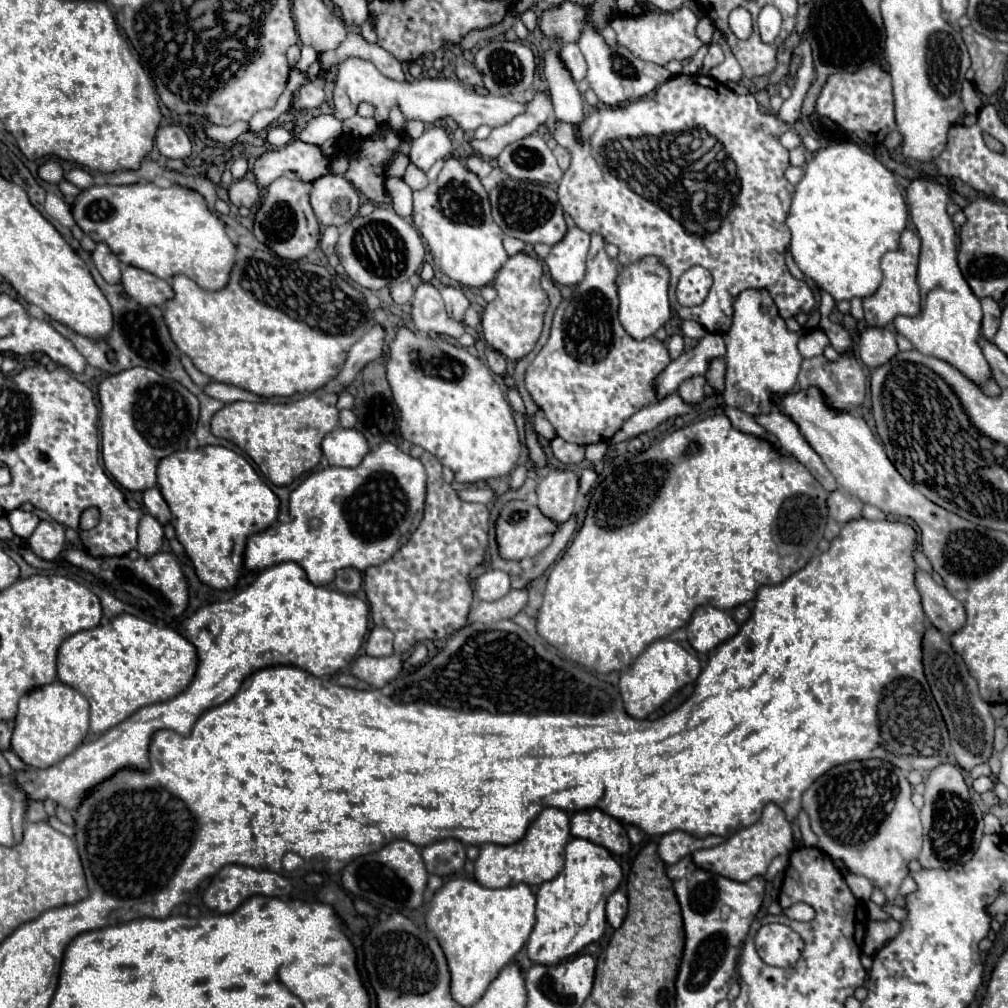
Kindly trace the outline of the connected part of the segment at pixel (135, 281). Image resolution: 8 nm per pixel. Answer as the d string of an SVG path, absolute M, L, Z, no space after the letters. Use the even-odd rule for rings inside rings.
M132 266L122 268L122 286L126 294L142 306L162 306L166 300L174 298L174 290L166 280Z

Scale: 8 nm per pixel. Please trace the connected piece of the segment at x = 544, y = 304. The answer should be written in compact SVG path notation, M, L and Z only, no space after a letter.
M520 252L510 256L508 262L500 268L498 276L494 278L494 288L498 292L496 300L490 302L482 314L482 334L486 342L500 354L510 360L520 360L532 352L534 344L542 332L542 318L548 310L548 296L540 286L542 278L542 264Z

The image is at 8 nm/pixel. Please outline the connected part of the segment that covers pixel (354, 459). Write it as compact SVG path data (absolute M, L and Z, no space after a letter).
M336 428L322 442L322 452L330 466L356 468L368 454L368 442L358 430Z

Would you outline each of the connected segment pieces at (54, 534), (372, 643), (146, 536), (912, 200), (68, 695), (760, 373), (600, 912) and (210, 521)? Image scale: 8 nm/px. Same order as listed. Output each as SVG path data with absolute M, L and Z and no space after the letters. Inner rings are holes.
M40 522L34 534L28 538L30 548L44 560L54 560L66 544L64 526L58 522Z
M374 626L368 640L366 640L366 654L368 656L390 656L394 634L384 626Z
M144 514L138 526L138 554L142 556L156 554L162 546L162 540L164 540L164 530L160 522L154 516Z
M914 180L906 190L908 206L912 222L916 224L916 231L921 240L921 250L918 263L917 282L922 298L928 297L922 311L914 318L898 316L894 326L898 334L906 336L914 348L922 354L940 358L954 368L958 368L968 380L972 380L986 396L998 396L1000 386L992 378L992 370L978 346L980 340L980 322L982 322L982 308L980 300L972 294L970 286L966 284L957 261L957 236L952 218L946 212L948 192L930 180Z
M54 682L36 688L22 696L16 714L16 728L12 734L12 750L22 758L24 764L34 768L48 768L72 754L88 734L90 706L88 700L74 688Z
M746 290L734 304L734 320L724 336L726 342L726 392L722 402L744 408L750 416L770 414L776 406L774 396L786 396L796 384L802 356L798 352L800 336L790 332L778 316L776 304L766 290Z
M582 838L568 842L562 874L564 876L544 882L536 894L536 926L528 938L526 952L532 962L542 966L556 966L556 962L572 958L604 934L606 898L622 880L616 858L606 848Z
M224 446L178 450L158 462L156 478L158 488L172 510L172 526L176 530L176 538L180 544L184 544L186 554L194 562L198 578L218 590L234 586L242 572L242 558L248 536L270 528L278 518L280 500L276 498L276 494L262 482L262 478L254 472L254 468L244 456Z

